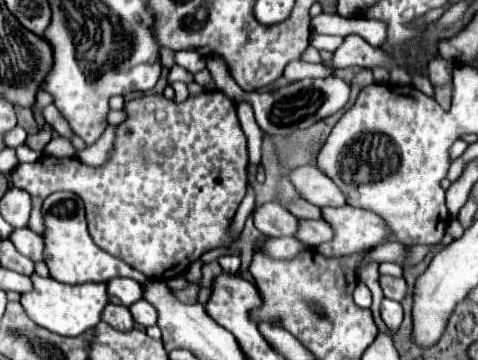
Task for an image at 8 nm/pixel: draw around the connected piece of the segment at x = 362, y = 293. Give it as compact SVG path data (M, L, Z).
M363 282L357 284L357 288L355 288L355 292L353 292L353 298L355 298L355 304L357 304L357 306L361 306L361 308L371 308L371 292L369 292L369 288L367 288Z

